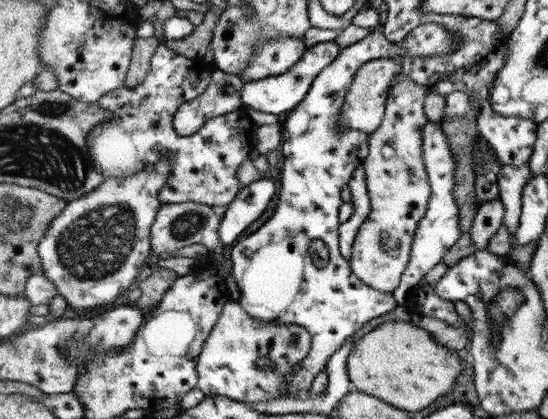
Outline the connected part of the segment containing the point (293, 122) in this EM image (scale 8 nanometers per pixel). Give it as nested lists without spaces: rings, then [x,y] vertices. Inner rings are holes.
[[[432,22],[422,24],[417,29],[412,29],[412,32],[406,35],[405,40],[395,43],[389,42],[378,27],[363,40],[342,48],[340,56],[331,65],[321,70],[314,79],[304,101],[282,118],[284,131],[281,150],[283,150],[284,161],[277,208],[268,221],[254,233],[241,239],[241,242],[233,244],[231,254],[233,262],[231,276],[237,281],[239,287],[239,306],[247,311],[249,316],[253,316],[255,320],[259,320],[263,324],[298,325],[312,334],[312,349],[305,361],[300,362],[300,366],[295,366],[295,371],[285,377],[286,386],[284,386],[282,396],[297,398],[310,396],[309,389],[313,378],[319,372],[327,370],[329,357],[345,344],[345,340],[369,320],[385,315],[398,306],[396,297],[392,293],[375,290],[357,278],[351,262],[339,254],[340,226],[337,214],[339,214],[339,206],[343,204],[341,190],[352,180],[357,168],[364,164],[365,157],[368,156],[369,134],[353,129],[345,129],[340,133],[336,131],[336,126],[340,124],[341,107],[345,103],[346,94],[352,86],[354,76],[370,60],[385,57],[400,59],[407,54],[431,56],[443,54],[449,50],[453,54],[459,45],[460,40],[441,24]],[[315,238],[323,240],[330,250],[330,259],[324,268],[315,267],[311,255],[309,255],[309,242]]]

